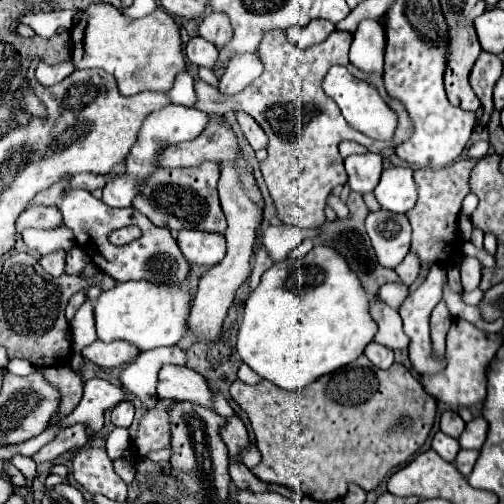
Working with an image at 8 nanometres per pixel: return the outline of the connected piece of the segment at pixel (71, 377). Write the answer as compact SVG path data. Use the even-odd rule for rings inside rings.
M61 364L61 366L45 366L45 368L41 368L41 374L61 394L59 408L49 420L49 428L51 428L51 426L59 424L61 418L65 418L67 414L71 414L75 410L75 406L79 404L79 400L83 396L83 382L81 382L81 376L77 372L73 372L65 364Z

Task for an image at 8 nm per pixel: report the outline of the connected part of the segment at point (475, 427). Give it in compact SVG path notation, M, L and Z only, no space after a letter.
M473 418L467 426L463 436L459 438L461 448L473 448L473 450L481 450L485 438L487 438L487 420L485 418Z

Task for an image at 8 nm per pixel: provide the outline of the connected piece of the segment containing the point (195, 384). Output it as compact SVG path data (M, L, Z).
M173 364L161 366L157 374L157 396L189 400L211 408L211 388L207 380L187 366L173 366Z

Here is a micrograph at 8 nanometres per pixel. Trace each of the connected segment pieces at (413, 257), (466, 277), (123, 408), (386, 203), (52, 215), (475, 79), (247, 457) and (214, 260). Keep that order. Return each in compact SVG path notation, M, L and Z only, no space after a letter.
M409 252L405 256L405 260L395 268L395 272L399 274L399 280L401 284L407 284L411 286L417 278L419 278L419 272L421 272L421 262L419 262L419 256L415 252Z
M465 258L461 266L461 284L463 290L475 290L481 282L481 262L477 258Z
M119 402L113 412L111 412L111 422L113 426L121 426L121 428L129 428L131 422L133 422L133 414L135 414L135 408L131 402Z
M395 166L389 170L383 170L379 186L373 190L377 202L381 208L389 212L407 212L415 206L417 192L415 192L415 180L413 180L413 170Z
M27 208L21 212L21 216L15 222L17 232L23 232L25 228L41 228L41 230L53 230L61 226L59 210L55 208Z
M487 52L479 54L479 58L473 64L471 74L469 74L471 88L483 104L484 112L481 120L486 125L489 122L491 110L493 110L493 86L501 78L501 74L503 74L503 60L495 54L487 54Z
M249 444L249 448L239 454L239 462L245 464L247 468L253 468L255 462L259 462L259 460L261 460L261 454L259 454L259 450L257 450L255 444Z
M179 230L177 244L191 264L215 266L225 256L225 236L217 232Z

